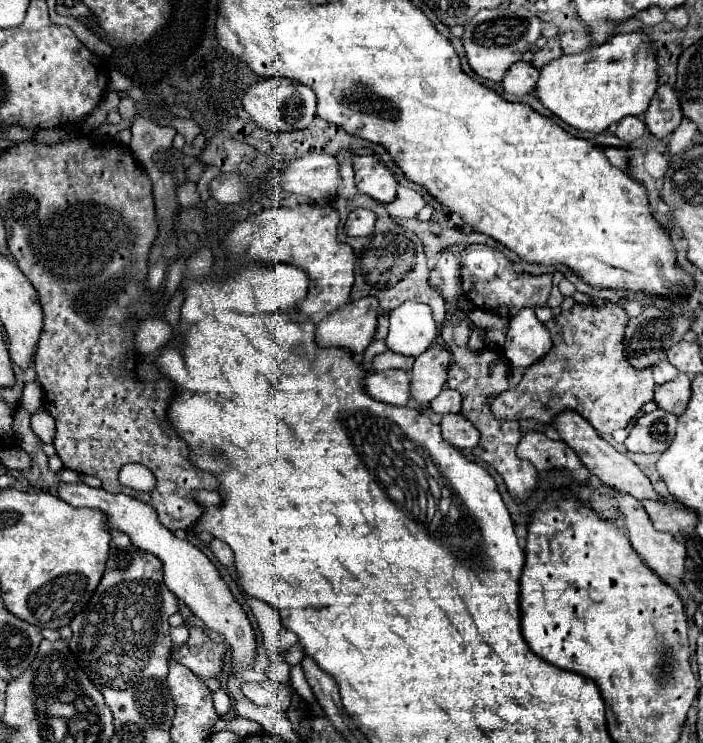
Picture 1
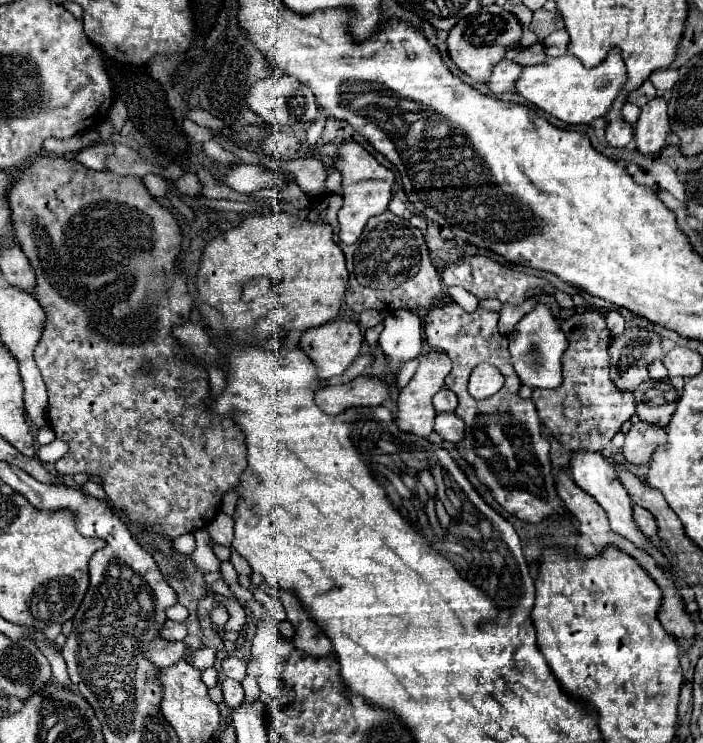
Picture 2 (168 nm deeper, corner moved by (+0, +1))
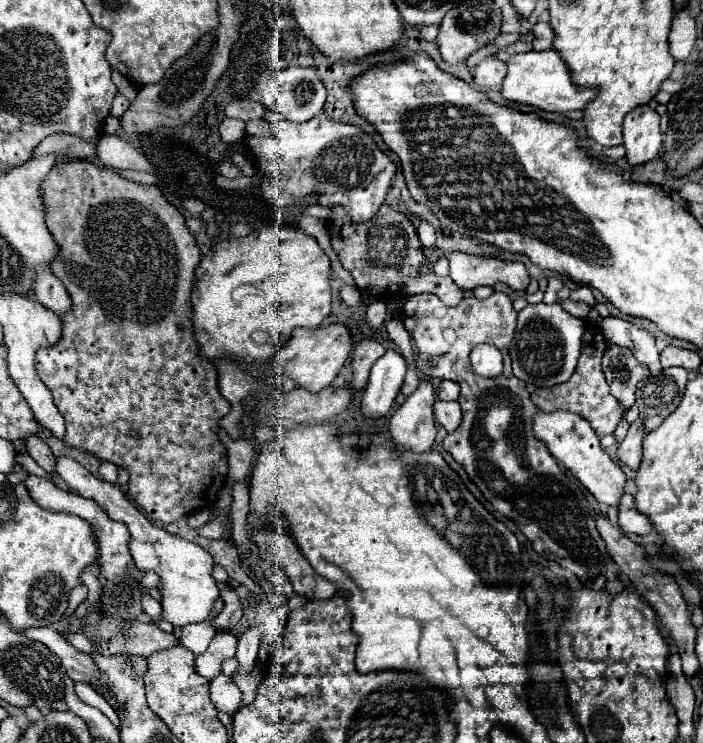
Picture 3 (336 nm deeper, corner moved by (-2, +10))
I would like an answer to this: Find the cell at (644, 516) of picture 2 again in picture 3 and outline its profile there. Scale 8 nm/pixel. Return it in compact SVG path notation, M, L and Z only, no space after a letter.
M623 495L621 505L619 505L619 527L623 533L635 533L635 535L647 535L653 525L645 513L637 513L635 507L635 497L633 495Z

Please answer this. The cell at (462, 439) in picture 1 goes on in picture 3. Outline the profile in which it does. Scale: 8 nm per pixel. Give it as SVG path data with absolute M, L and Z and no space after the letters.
M435 401L435 417L437 421L451 433L461 425L461 407L457 401Z

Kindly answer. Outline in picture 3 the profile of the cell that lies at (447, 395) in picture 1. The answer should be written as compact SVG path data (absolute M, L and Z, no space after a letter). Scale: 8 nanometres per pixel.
M441 381L437 387L437 397L441 401L457 401L457 397L459 397L457 381Z

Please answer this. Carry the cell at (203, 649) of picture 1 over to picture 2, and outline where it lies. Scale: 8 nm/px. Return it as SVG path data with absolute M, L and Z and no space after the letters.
M157 638L155 642L147 644L147 654L149 654L149 662L161 670L177 664L181 658L187 658L189 650L183 642L169 642L169 640Z

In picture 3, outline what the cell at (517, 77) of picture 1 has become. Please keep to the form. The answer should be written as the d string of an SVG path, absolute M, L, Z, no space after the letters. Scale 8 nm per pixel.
M491 57L475 67L473 77L475 77L475 83L481 87L499 89L503 79L505 79L505 73L507 73L507 63L499 61L497 57Z

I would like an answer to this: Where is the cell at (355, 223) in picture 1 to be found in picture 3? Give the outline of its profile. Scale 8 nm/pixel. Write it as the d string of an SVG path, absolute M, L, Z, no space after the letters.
M323 111L307 123L249 121L247 143L259 163L259 172L264 174L262 195L279 207L291 207L299 205L305 195L319 193L321 205L343 205L353 225L369 221L379 211L395 175L395 163L363 129L331 121Z

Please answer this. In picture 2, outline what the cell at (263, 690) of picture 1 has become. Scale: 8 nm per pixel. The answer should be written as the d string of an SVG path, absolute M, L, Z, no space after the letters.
M223 678L223 680L219 680L219 688L223 690L223 702L225 702L225 706L229 706L229 708L237 708L241 702L243 702L243 698L245 698L245 692L243 692L243 686L237 682L237 680L231 680L231 678Z

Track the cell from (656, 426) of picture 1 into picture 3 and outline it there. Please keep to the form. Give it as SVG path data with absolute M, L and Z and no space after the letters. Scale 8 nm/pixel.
M633 421L629 427L629 433L625 435L625 439L619 443L617 449L617 457L631 469L637 469L641 465L643 459L643 449L641 449L641 441L645 437L647 429L643 425L643 421Z

